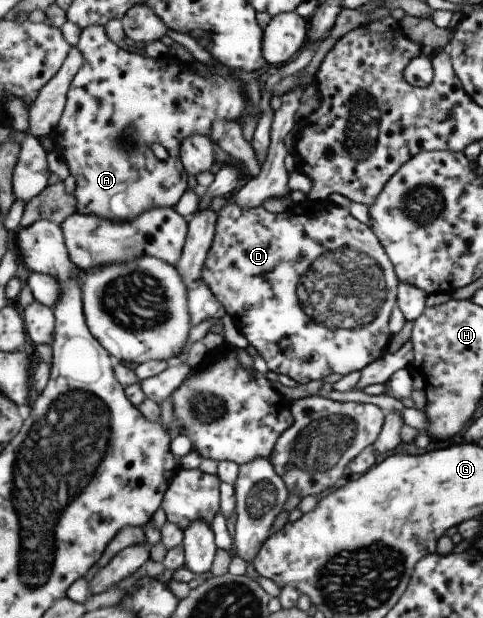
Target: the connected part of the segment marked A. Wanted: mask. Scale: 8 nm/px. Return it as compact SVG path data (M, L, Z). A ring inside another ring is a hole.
M90 25L83 30L80 43L78 43L78 49L84 57L84 66L80 69L70 85L70 89L67 94L67 105L58 123L58 127L53 134L54 147L55 150L60 154L61 158L65 161L68 169L69 175L72 175L77 182L77 189L74 193L76 197L76 209L78 213L84 215L96 215L96 217L102 217L102 219L110 219L110 221L134 221L138 219L144 211L148 209L158 209L160 207L176 207L178 203L186 195L188 191L188 172L183 165L181 158L181 151L183 148L183 143L192 137L192 135L206 135L206 137L211 137L212 128L214 123L218 121L238 121L238 119L243 120L242 113L248 103L251 100L248 98L248 93L244 89L244 83L238 79L237 76L233 76L232 73L227 77L222 77L216 73L210 73L208 77L204 75L204 71L196 71L191 64L178 62L176 59L169 58L165 56L163 58L152 59L146 57L146 55L140 55L140 53L130 53L121 49L106 35L106 25ZM159 144L163 146L168 157L164 161L158 159L154 155L154 145Z

